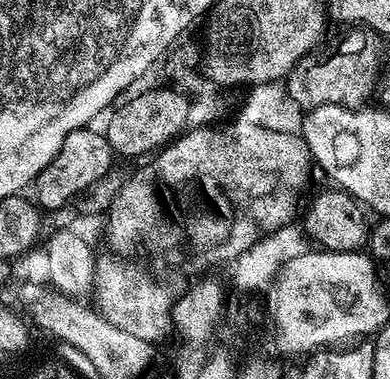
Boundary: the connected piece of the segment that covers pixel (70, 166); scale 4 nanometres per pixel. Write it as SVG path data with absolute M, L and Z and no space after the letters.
M82 128L71 132L67 140L63 140L63 148L59 148L51 164L47 164L47 168L39 172L35 183L35 201L42 211L54 212L70 205L76 194L84 195L114 169L112 166L115 155L109 147L109 141L100 129L93 129Z

